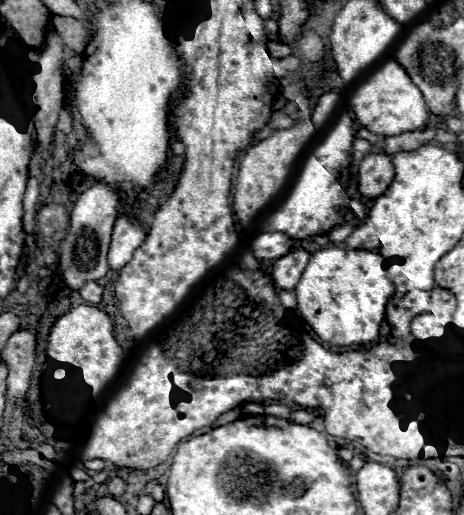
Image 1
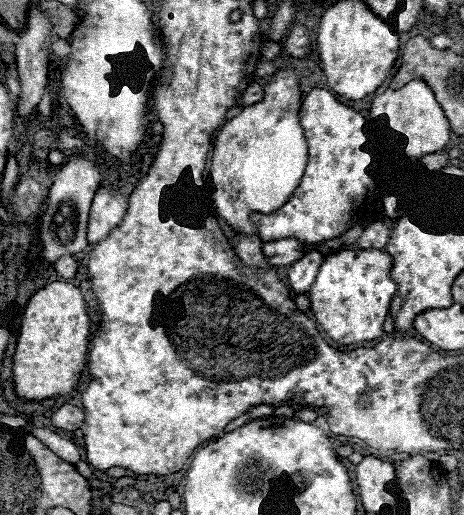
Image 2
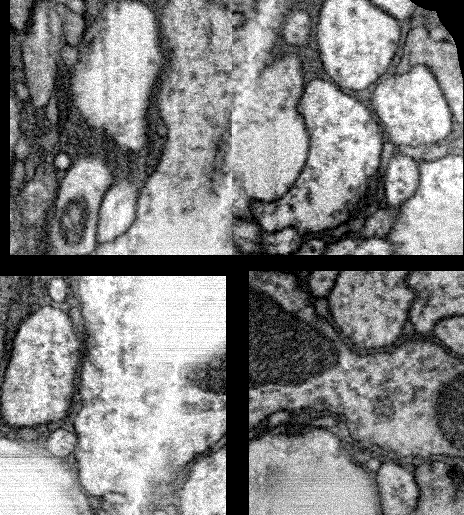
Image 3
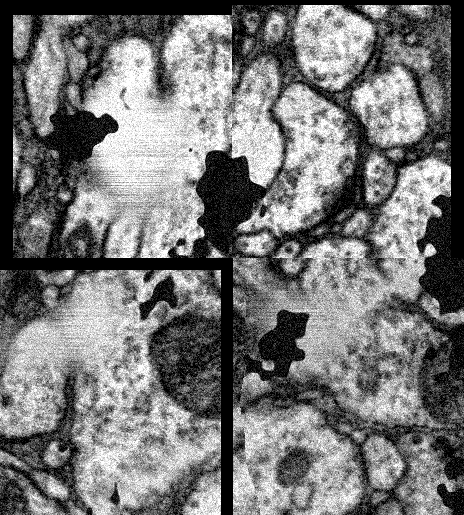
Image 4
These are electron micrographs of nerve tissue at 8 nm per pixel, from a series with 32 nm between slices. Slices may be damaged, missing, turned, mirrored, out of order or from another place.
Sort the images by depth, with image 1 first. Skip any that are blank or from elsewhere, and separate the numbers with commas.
1, 2, 3, 4

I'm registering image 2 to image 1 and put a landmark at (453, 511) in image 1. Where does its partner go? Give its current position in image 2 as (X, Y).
(451, 504)

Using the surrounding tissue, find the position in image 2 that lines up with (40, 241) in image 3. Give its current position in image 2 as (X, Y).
(34, 237)

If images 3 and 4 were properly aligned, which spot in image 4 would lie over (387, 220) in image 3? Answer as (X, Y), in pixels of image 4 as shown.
(364, 221)

